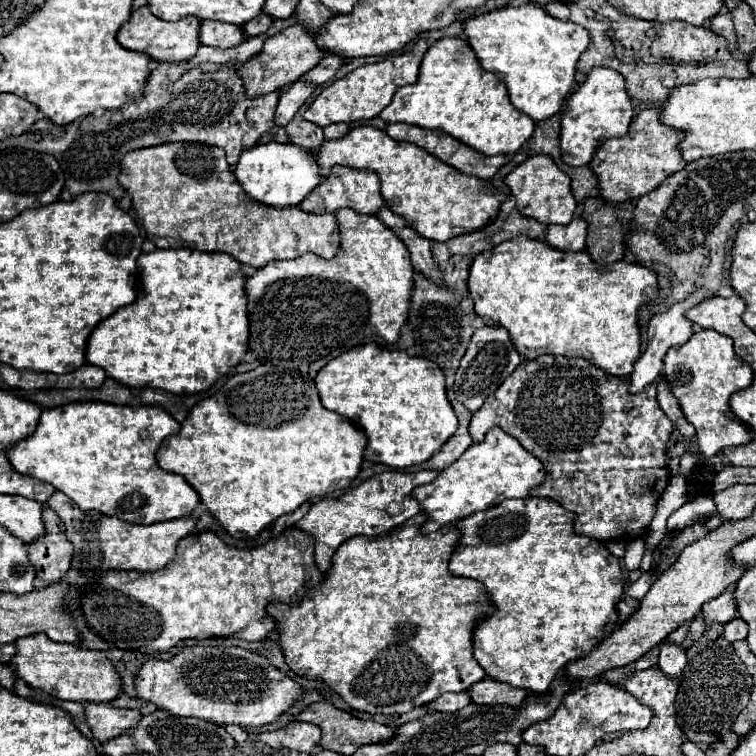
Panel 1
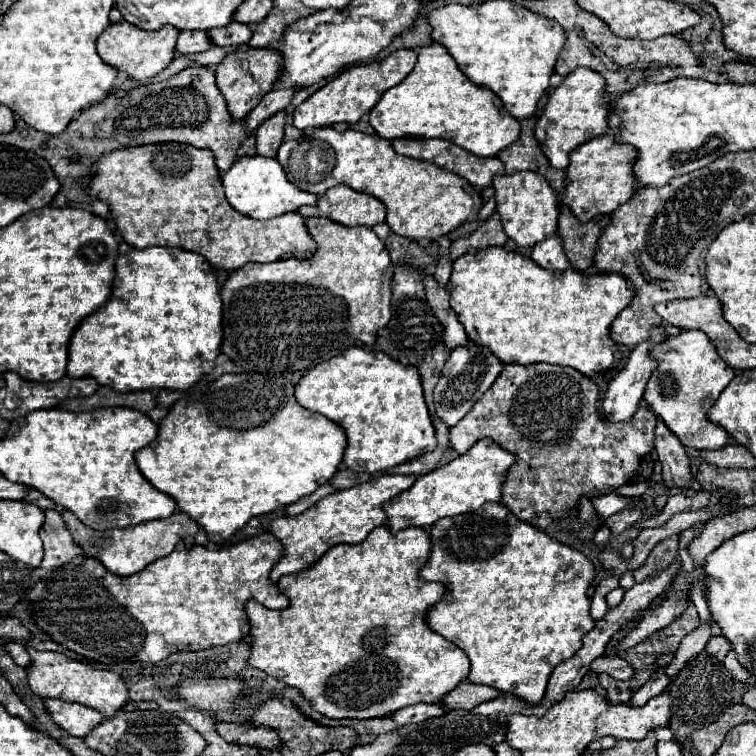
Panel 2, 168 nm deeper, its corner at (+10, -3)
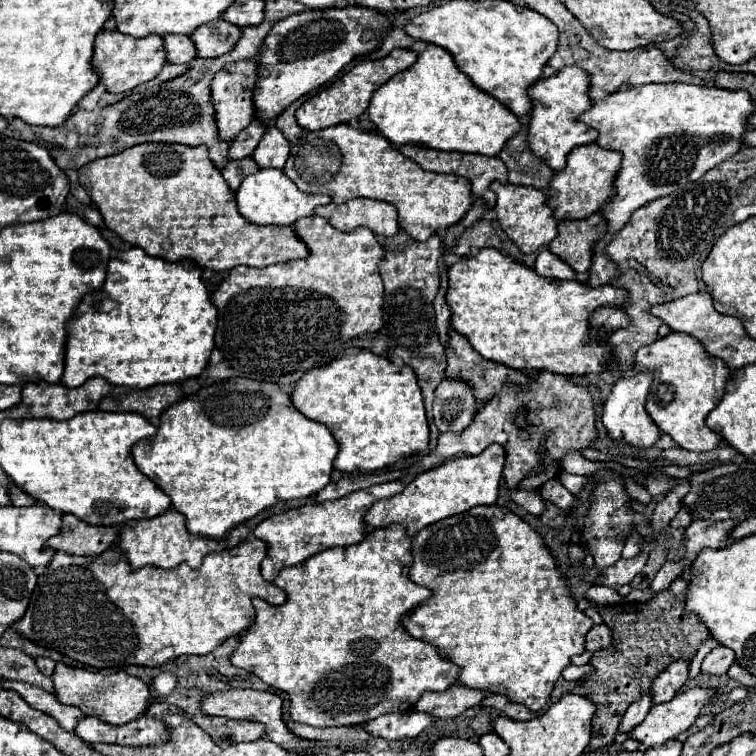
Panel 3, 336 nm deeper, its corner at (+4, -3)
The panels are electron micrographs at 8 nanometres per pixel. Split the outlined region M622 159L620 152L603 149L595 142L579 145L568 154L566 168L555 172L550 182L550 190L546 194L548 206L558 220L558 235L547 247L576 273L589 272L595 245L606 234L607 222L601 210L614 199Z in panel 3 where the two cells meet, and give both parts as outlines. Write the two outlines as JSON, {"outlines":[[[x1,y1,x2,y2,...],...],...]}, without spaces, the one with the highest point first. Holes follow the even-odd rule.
{"outlines":[[[595,142,579,145,567,157,564,170,555,172,546,192,548,206,554,211,557,220,582,220,601,212,604,205,612,201,616,190,616,177,621,167,623,155,610,149,603,149]],[[601,212,582,220,558,220,558,235,547,247,576,273,589,272,595,245,606,230,606,218]]]}

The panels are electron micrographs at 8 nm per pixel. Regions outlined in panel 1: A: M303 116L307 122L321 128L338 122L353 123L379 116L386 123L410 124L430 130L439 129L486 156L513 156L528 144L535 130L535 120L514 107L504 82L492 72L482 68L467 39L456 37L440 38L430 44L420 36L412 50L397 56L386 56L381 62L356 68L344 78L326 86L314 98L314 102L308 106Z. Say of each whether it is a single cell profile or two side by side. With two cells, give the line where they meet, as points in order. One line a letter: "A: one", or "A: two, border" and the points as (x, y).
A: two, border (430, 44), (423, 54), (415, 81), (402, 85), (379, 112), (379, 115)

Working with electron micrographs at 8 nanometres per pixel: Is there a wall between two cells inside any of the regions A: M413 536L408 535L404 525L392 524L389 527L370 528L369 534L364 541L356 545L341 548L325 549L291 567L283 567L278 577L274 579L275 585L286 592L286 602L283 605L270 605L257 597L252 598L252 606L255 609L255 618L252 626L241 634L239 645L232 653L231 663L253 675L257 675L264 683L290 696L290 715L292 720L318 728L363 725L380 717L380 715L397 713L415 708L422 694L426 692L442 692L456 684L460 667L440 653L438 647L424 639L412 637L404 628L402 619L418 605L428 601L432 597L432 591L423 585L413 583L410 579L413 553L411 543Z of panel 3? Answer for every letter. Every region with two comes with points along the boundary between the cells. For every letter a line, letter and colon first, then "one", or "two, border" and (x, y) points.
A: one

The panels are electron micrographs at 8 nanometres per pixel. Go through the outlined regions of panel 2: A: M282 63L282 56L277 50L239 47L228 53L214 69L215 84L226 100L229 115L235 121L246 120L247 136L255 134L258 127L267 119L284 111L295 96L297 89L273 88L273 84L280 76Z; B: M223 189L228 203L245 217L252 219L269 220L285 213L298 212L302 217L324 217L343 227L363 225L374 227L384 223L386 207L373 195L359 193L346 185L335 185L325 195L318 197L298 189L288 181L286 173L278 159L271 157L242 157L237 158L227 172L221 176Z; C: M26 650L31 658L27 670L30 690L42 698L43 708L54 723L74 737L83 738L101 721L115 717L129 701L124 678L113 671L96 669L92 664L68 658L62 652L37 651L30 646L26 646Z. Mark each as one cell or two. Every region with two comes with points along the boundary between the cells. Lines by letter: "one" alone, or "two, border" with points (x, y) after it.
A: two, border (273, 88), (257, 103), (245, 118)
B: two, border (319, 197), (313, 205), (302, 205), (296, 211)
C: two, border (42, 699), (44, 697), (51, 697), (80, 702), (94, 708), (105, 718)

